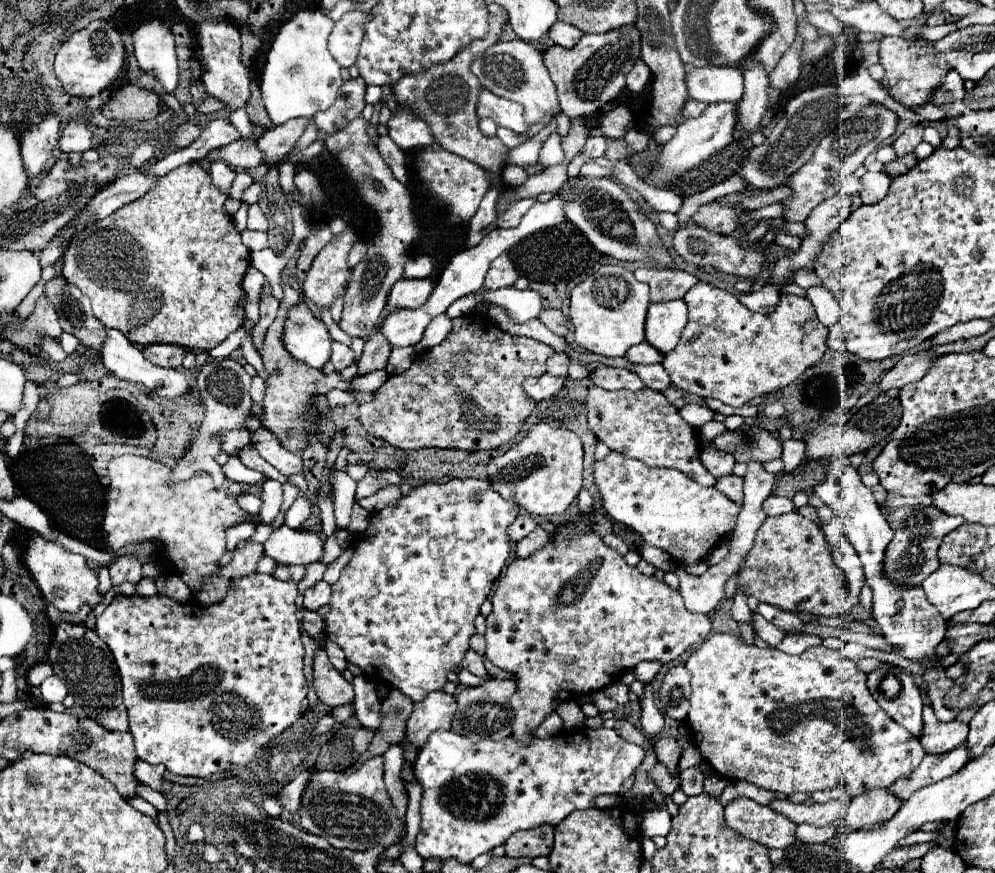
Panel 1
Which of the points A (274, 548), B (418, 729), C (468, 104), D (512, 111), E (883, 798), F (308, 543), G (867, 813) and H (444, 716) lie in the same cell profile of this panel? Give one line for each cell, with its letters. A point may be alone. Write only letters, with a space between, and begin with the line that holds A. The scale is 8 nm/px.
A F
B H
C
D
E G

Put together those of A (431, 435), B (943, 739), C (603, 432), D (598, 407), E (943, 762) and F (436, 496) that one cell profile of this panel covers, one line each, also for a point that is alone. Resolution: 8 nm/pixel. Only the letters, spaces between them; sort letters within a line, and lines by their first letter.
A
B
C D
E
F

